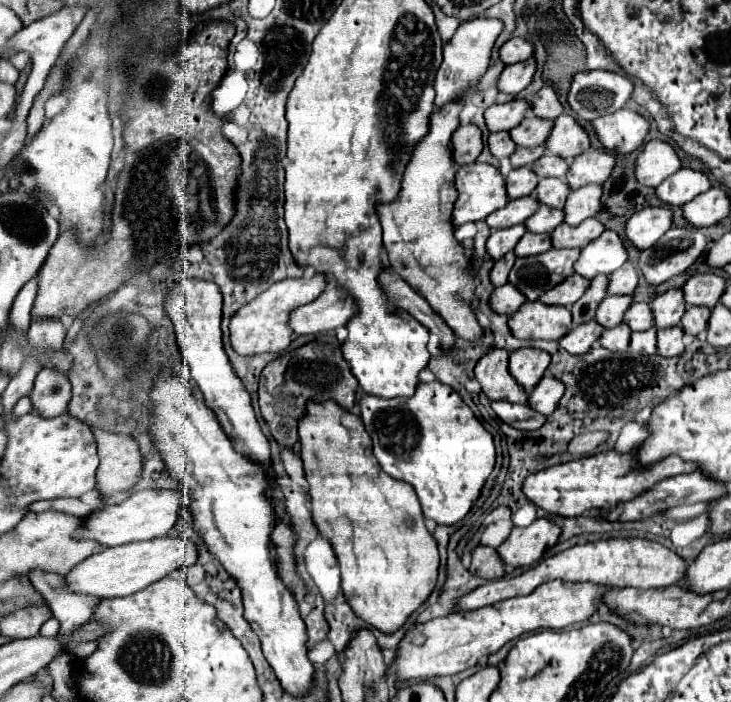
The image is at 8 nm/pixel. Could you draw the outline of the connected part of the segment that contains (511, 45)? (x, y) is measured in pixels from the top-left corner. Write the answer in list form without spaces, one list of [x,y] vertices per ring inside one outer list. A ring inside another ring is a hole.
[[[510,38],[500,48],[500,58],[504,64],[516,64],[534,56],[534,44],[524,38]]]

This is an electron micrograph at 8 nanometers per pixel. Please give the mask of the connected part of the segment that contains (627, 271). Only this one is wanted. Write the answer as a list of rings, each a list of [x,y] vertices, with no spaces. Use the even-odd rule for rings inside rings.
[[[626,262],[622,268],[618,268],[614,274],[610,274],[608,282],[608,294],[632,294],[638,286],[638,268],[634,262]]]

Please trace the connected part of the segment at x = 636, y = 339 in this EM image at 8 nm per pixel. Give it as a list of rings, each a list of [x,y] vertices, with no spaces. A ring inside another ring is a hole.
[[[644,330],[644,332],[634,332],[630,340],[630,348],[636,354],[656,354],[656,330]]]

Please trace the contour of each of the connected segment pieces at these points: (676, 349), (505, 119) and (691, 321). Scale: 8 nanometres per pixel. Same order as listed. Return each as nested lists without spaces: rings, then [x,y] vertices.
[[[680,326],[658,330],[658,354],[666,356],[666,358],[678,356],[684,350],[682,338],[684,338],[684,332]]]
[[[520,98],[520,100],[510,100],[506,104],[496,104],[490,106],[484,114],[488,130],[498,132],[498,130],[510,130],[518,126],[530,112],[530,102]]]
[[[690,306],[686,310],[686,314],[682,316],[682,326],[684,326],[684,332],[686,334],[692,334],[692,336],[698,336],[700,332],[706,330],[706,324],[708,324],[708,318],[710,318],[710,308],[700,308],[700,306]]]

